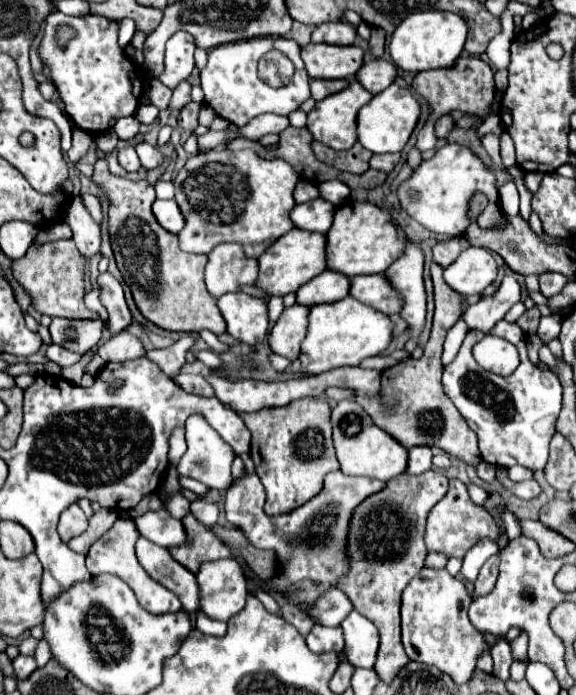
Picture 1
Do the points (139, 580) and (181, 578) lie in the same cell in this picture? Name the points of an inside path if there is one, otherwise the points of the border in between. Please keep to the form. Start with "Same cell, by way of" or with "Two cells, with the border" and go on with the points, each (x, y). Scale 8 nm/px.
Two cells, with the border (140, 536), (136, 542), (136, 556), (139, 563), (157, 583), (160, 583), (163, 587), (177, 595), (182, 603), (182, 610)

